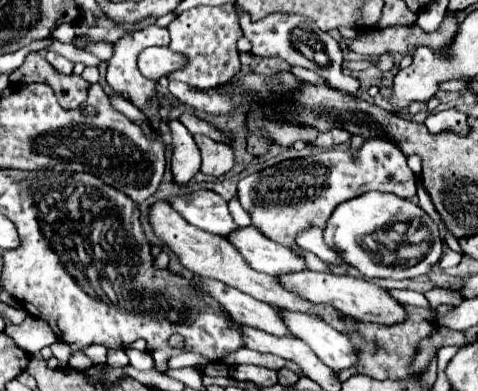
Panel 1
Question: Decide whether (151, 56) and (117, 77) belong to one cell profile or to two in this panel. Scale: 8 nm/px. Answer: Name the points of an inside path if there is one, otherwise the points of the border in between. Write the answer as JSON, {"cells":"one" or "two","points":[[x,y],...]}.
{"cells":"two","points":[[156,82],[144,77],[140,73],[137,66],[139,52],[146,49],[146,47],[169,46]]}

